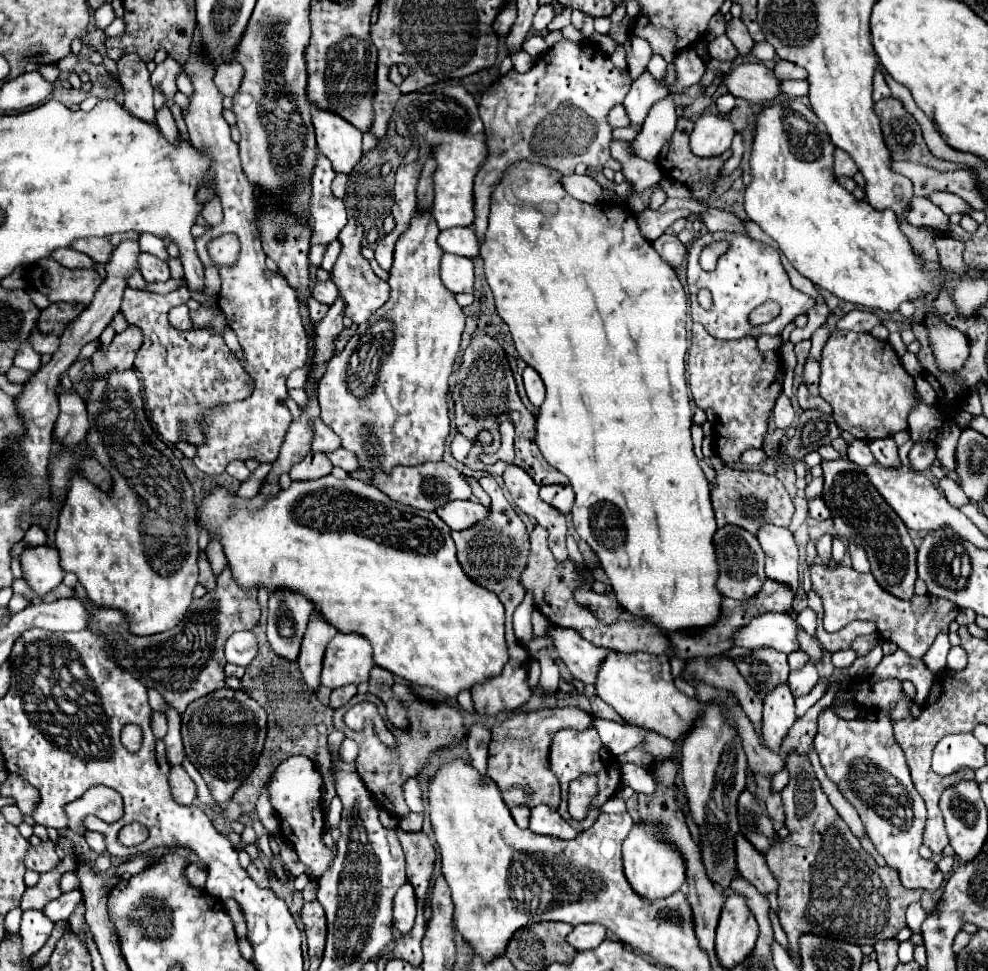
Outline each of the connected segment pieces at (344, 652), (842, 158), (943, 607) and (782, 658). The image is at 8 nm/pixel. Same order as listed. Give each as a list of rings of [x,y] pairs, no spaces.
[[[338,632],[326,648],[320,682],[326,688],[368,682],[374,668],[372,646],[362,634]]]
[[[836,148],[834,158],[836,158],[836,162],[834,162],[834,174],[836,176],[854,176],[858,172],[858,168],[856,168],[852,156],[848,156],[848,152]]]
[[[810,566],[812,588],[818,592],[824,604],[824,628],[828,632],[840,630],[854,620],[872,620],[884,640],[894,642],[898,648],[914,658],[922,658],[932,646],[938,632],[948,630],[948,624],[958,616],[958,606],[946,598],[924,594],[912,596],[910,600],[900,600],[890,596],[878,586],[872,574],[860,574],[848,566]]]
[[[758,648],[758,652],[750,652],[744,660],[734,658],[734,662],[760,698],[766,698],[776,686],[788,682],[790,666],[786,654],[774,652],[772,648]]]

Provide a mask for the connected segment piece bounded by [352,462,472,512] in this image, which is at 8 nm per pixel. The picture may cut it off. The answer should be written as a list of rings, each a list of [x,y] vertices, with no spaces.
[[[428,462],[420,466],[396,466],[390,476],[384,472],[364,472],[362,468],[358,468],[356,472],[352,472],[352,476],[362,482],[374,484],[392,500],[398,500],[402,504],[410,504],[412,508],[428,510],[428,512],[434,512],[452,500],[468,500],[472,496],[472,486],[468,478],[460,474],[456,468],[448,466],[446,462]]]

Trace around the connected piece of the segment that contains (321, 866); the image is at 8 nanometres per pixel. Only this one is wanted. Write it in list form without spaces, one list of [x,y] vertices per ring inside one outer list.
[[[290,756],[288,760],[280,762],[280,766],[274,770],[268,782],[268,794],[270,794],[270,804],[274,806],[280,818],[282,836],[294,846],[298,858],[310,868],[312,880],[318,880],[332,866],[336,856],[336,846],[328,848],[322,842],[322,832],[324,832],[324,814],[320,806],[322,776],[316,764],[306,756]]]

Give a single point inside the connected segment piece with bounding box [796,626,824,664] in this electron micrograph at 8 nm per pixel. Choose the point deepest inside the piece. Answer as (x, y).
(810, 645)

